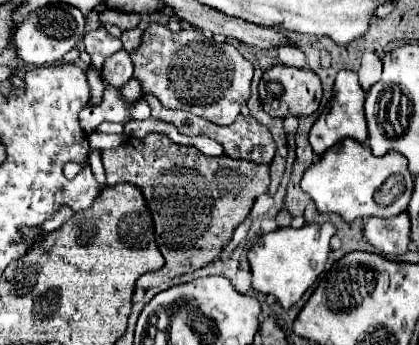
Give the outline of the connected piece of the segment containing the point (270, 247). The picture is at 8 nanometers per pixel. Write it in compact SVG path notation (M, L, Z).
M324 223L324 225L304 225L300 229L284 227L260 235L248 251L252 289L264 295L274 295L284 309L290 309L324 271L330 253L330 239L334 233L336 233L334 225Z

